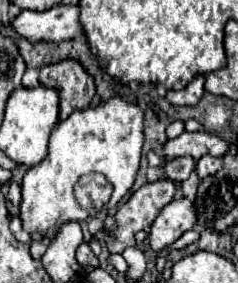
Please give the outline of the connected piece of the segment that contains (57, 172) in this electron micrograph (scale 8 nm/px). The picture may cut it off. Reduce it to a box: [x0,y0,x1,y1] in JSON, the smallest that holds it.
[18,98,144,240]

